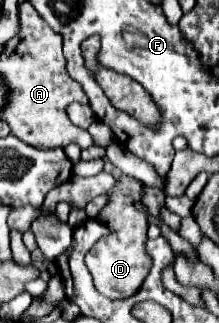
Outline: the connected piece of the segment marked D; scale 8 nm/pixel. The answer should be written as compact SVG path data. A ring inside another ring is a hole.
M122 174L114 188L108 192L108 204L98 212L98 220L106 224L110 230L108 236L102 236L86 254L86 268L94 278L94 288L106 298L128 298L138 292L144 276L148 276L148 268L152 260L148 260L148 252L144 252L144 242L148 240L148 216L136 208L142 202L144 186L132 176Z

